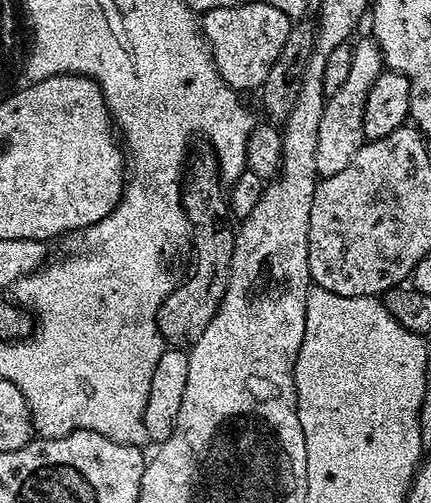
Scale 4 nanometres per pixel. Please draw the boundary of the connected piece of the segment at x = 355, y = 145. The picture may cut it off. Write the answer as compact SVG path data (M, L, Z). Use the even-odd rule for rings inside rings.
M371 38L357 39L352 48L350 58L350 74L338 94L327 97L322 114L322 126L318 126L318 148L316 150L316 170L321 177L338 174L338 170L346 170L350 166L350 158L365 143L364 107L370 86L385 71L384 60L380 57L380 48Z

